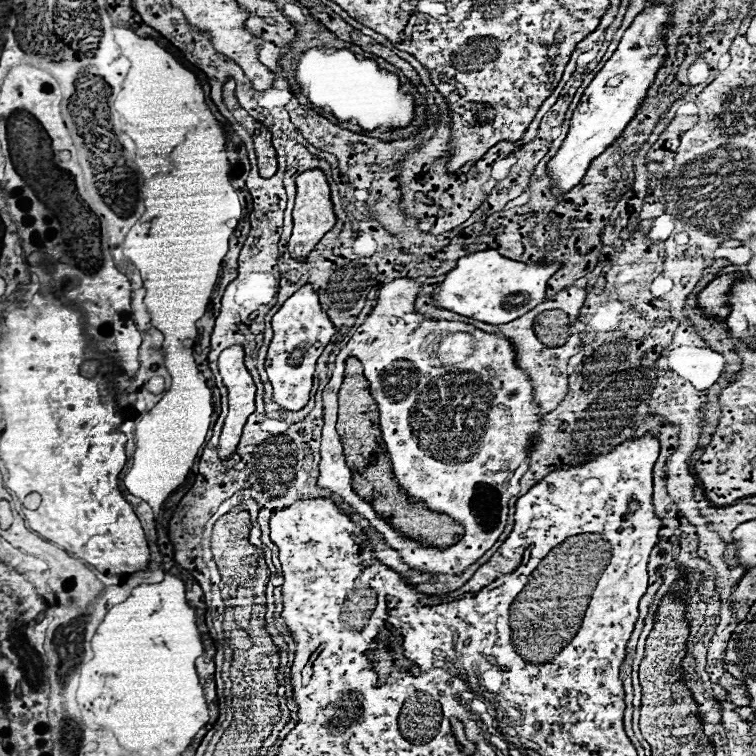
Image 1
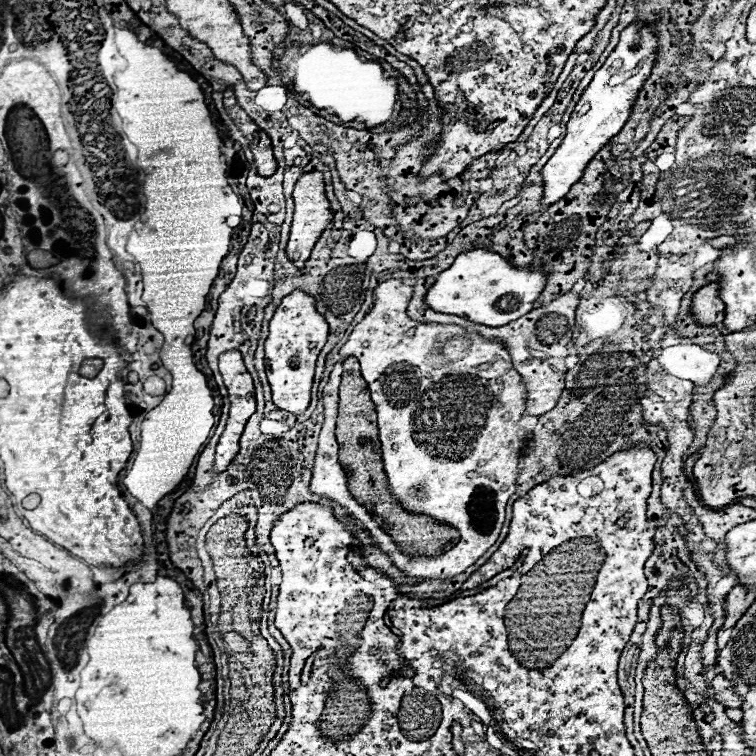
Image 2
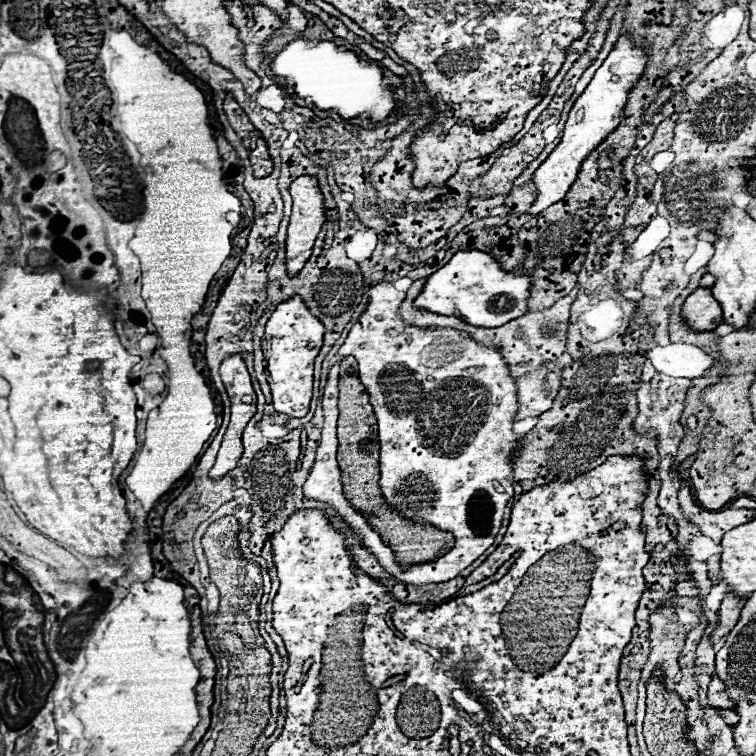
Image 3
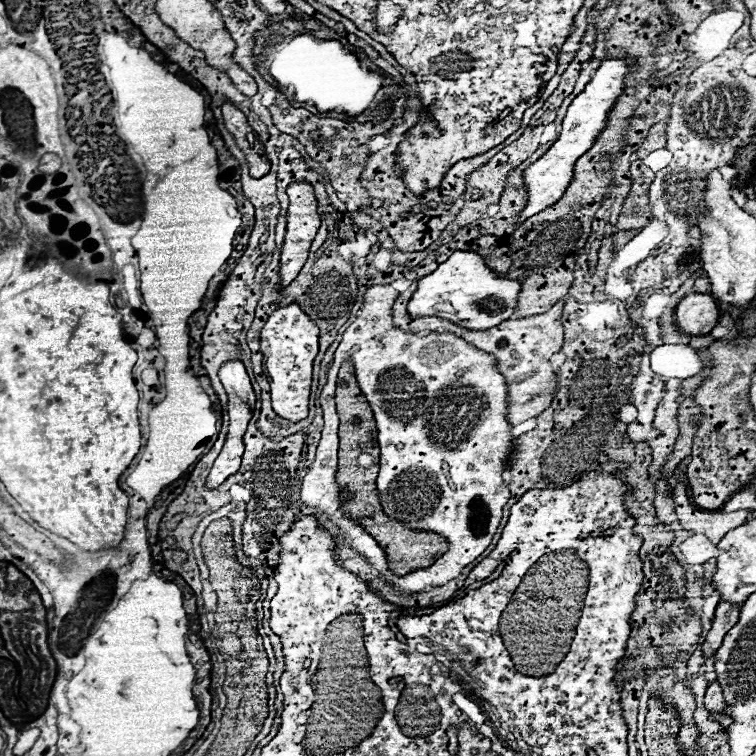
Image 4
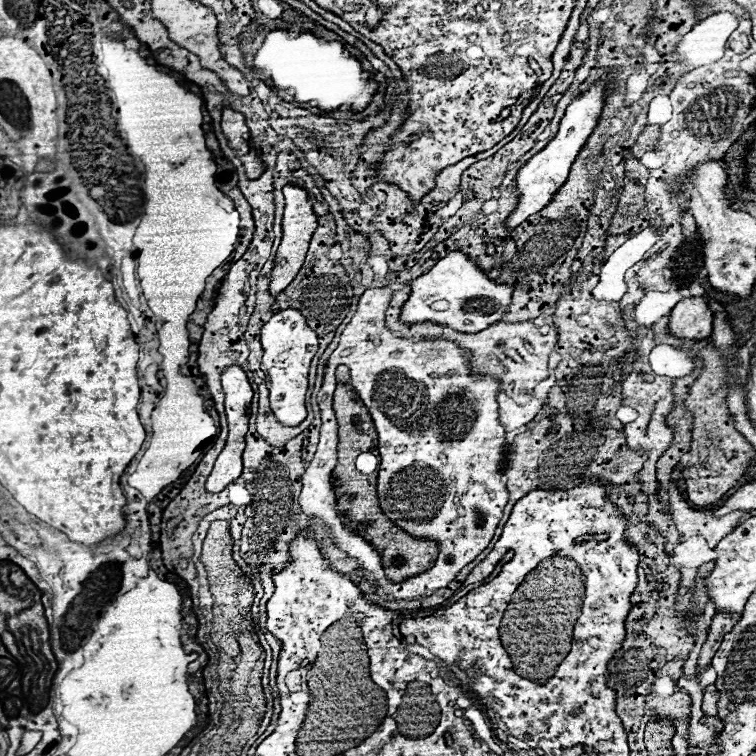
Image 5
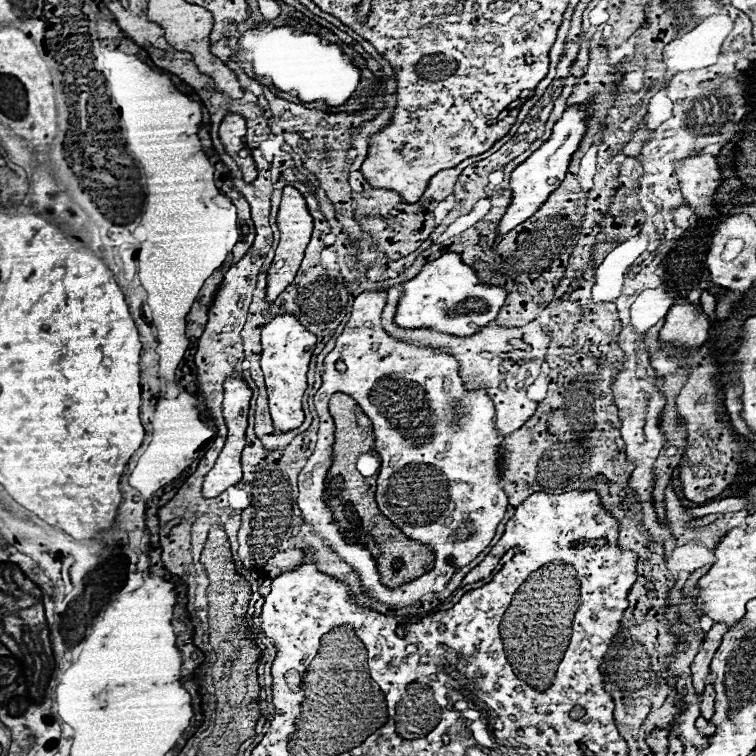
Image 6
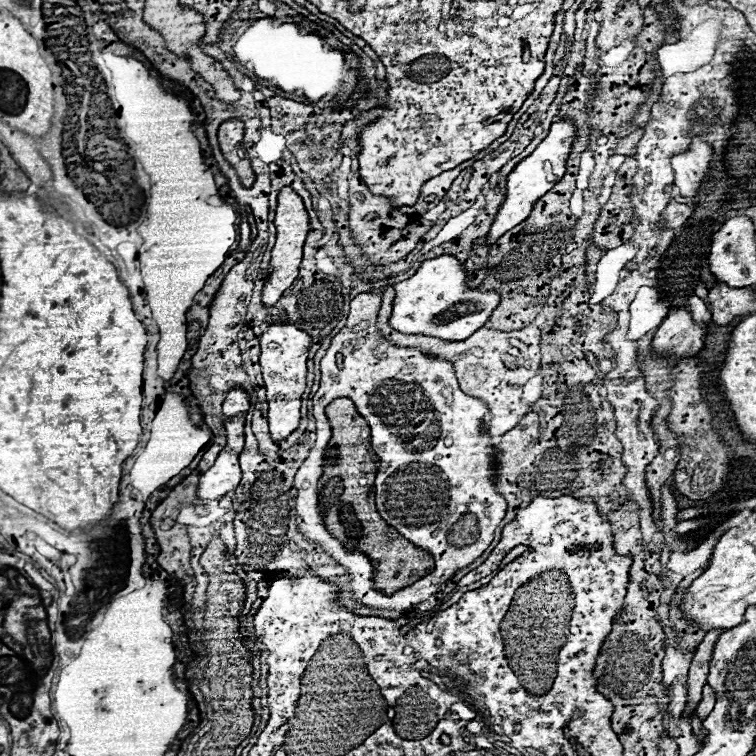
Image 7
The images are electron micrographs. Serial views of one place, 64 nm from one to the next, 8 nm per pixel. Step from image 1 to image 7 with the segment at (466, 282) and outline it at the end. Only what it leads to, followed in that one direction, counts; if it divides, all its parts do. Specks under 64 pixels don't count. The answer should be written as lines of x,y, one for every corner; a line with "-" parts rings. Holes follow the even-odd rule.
450,254
424,260
414,276
394,284
394,292
394,308
388,320
394,330
402,334
428,334
450,342
472,336
488,322
500,302
500,294
494,290
484,292
480,288
468,288
466,270

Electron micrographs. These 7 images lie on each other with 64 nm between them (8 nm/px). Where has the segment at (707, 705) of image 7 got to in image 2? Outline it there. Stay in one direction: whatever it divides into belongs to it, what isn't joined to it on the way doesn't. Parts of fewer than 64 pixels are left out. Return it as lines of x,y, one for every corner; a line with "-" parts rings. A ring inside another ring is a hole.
720,674
712,680
710,686
712,686
712,700
714,702
720,702
728,708
740,708
742,706
742,700
740,700
740,696
736,696
734,686
726,678
722,678

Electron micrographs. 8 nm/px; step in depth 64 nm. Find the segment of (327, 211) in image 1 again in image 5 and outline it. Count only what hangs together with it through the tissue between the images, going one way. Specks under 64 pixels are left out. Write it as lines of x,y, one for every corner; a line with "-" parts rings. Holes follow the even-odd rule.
284,186
284,214
282,214
282,242
278,246
276,258
274,258
274,268
270,276
270,296
276,298
298,274
298,270
304,264
306,250
310,244
310,238
316,230
316,214
312,210
312,204
308,202
308,192
298,186

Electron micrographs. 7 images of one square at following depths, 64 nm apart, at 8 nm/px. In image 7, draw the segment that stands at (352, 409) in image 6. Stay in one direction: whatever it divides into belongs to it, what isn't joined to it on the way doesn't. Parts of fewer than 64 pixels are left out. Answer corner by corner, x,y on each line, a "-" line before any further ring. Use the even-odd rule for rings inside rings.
336,398
326,406
332,438
326,446
326,466
318,480
318,506
324,514
326,530
342,542
346,550
362,552
374,568
374,588
382,594
394,594
424,578
434,570
434,560
424,550
418,550
392,526
388,526
374,506
374,474
362,472
362,462
370,452
370,428
356,412
354,402

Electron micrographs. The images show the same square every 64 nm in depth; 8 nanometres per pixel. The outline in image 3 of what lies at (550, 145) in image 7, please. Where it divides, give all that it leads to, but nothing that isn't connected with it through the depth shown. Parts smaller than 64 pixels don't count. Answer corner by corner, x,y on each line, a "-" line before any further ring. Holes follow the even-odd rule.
626,36
618,38
618,42
616,42
614,50
610,52
610,56
596,70
594,78
586,86
586,90
574,102
574,106
568,114
568,120
564,124
560,144
550,152
550,156
532,174
532,182
538,190
538,194
536,194
534,204
528,210
530,216
540,214
542,210
546,210
548,206
560,202
566,196
566,192
570,190
572,182
578,176
580,162
620,124
620,120
624,118
622,108
628,100
628,92
632,90
632,86
636,84
636,80
644,72
646,60
648,60
648,56
644,54
642,48
634,48
632,42

